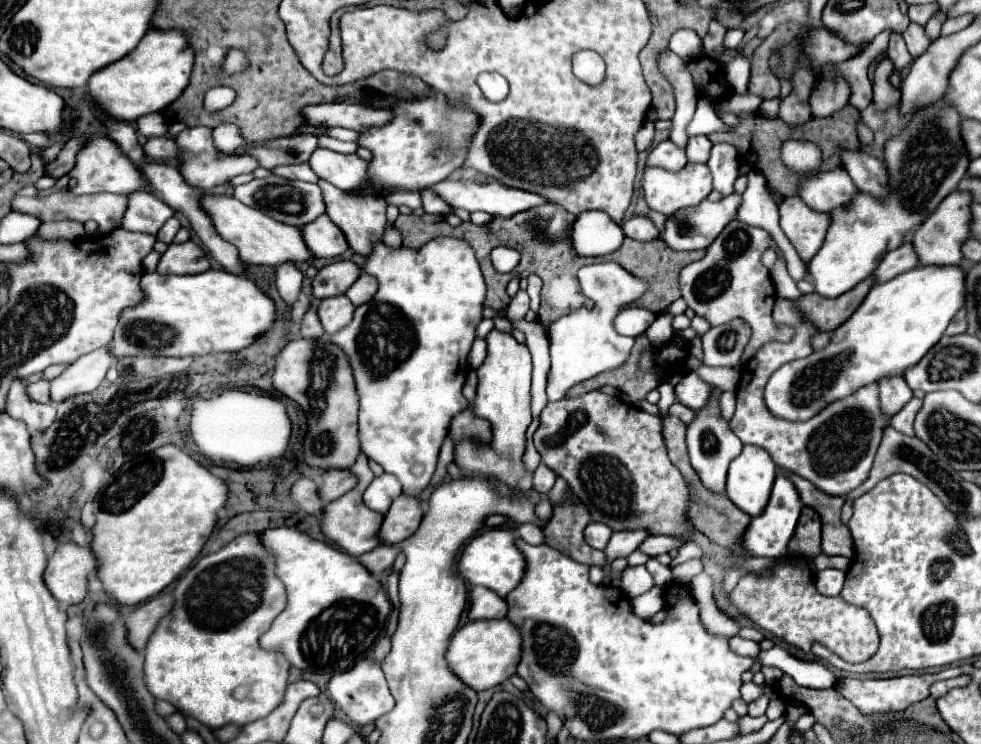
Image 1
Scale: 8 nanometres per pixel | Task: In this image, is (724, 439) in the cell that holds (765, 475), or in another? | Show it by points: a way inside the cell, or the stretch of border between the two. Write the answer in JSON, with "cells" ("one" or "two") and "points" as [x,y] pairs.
{"cells":"two","points":[[725,491],[726,476],[728,475],[729,465],[731,464],[731,461],[735,459],[735,457],[738,457],[741,454],[744,445]]}

